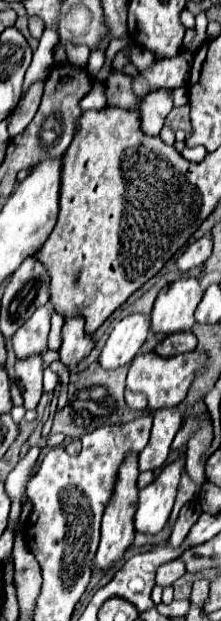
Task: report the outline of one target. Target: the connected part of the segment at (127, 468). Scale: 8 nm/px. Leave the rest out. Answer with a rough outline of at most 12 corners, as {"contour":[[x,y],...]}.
{"contour":[[138,455],[118,471],[102,517],[98,569],[118,563],[136,535]]}

